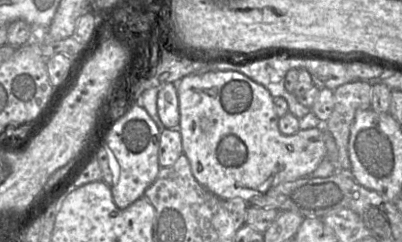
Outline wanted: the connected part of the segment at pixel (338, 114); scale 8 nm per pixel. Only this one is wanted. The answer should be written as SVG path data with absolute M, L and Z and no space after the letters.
M360 79L343 84L334 90L334 100L335 103L333 112L329 119L326 122L323 122L323 128L325 128L333 136L336 142L341 157L342 168L350 169L347 150L350 127L358 110L371 109L372 85Z

